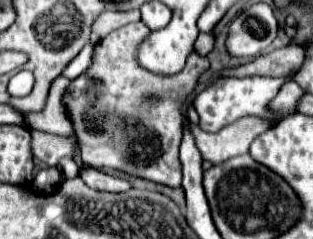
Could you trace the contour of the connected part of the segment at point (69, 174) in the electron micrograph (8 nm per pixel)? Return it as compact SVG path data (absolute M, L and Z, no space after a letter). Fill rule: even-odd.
M63 158L59 165L65 179L72 179L78 175L78 166L72 159Z

